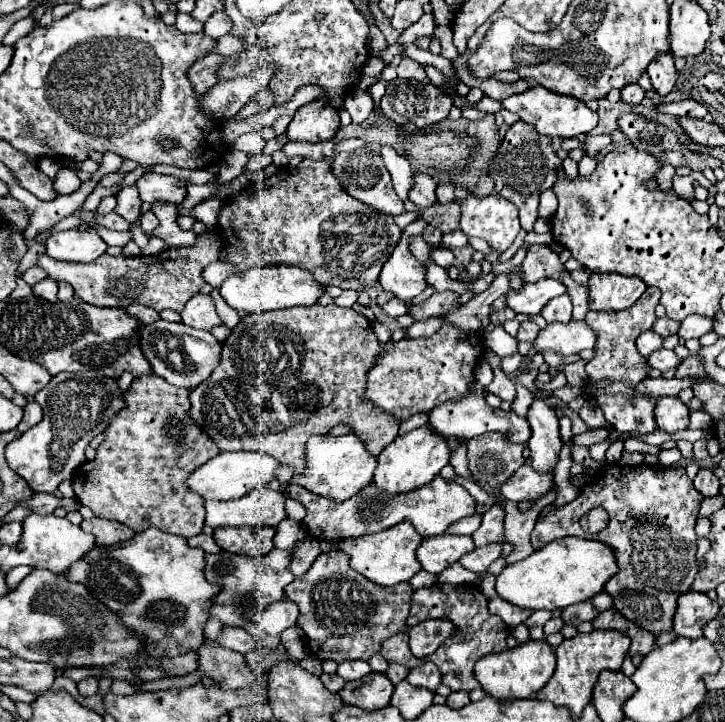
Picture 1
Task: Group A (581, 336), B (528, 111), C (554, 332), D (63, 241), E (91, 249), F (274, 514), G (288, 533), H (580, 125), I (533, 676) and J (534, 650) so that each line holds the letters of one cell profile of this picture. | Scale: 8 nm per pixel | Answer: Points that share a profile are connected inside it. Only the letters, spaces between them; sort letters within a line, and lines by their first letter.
A C
B H
D E
F
G
I J

